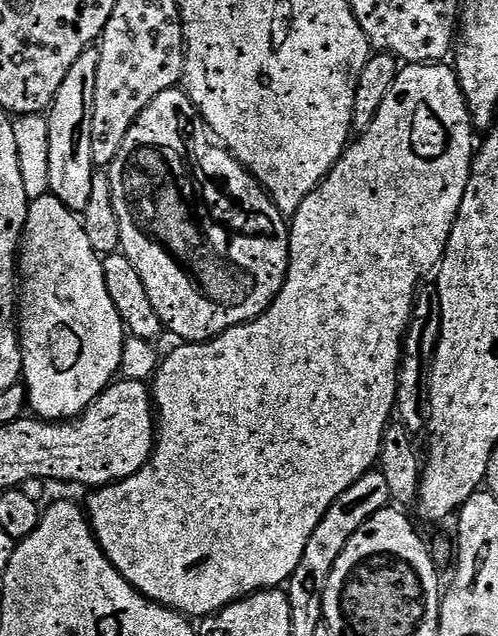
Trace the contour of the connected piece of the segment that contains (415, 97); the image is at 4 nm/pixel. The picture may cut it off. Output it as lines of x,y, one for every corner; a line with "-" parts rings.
409,64
398,73
395,84
391,88
391,92
387,92
387,96
383,100
383,108
379,108
377,118
371,124
369,130
364,131
360,135
361,138
352,143
342,154
337,163
333,165
333,171
325,177
324,182
317,186
315,192
311,192
311,196
307,196
307,200
303,200
303,204
297,210
297,213
291,218
291,233
289,235
289,274
285,278
285,286
281,289
277,299
274,300
272,306
256,318
254,322
244,326
236,326
227,332
221,334
219,338
214,338
208,342
199,342
196,344
181,344
178,350
173,350
169,354
169,359
160,363
159,369
155,375
155,381
151,386
151,397
155,403
156,413
159,415
159,435
155,440
155,449
152,459
144,470
140,470
137,474
132,474
130,478
125,478
121,482
115,482
112,486
103,486
92,491
93,494
89,498
89,506
87,505
87,517
90,526
93,528
93,535
99,545
103,548
105,559
111,563
113,567
119,571
124,578
140,592
145,595
150,602
159,602
163,606
168,606
171,610
176,610
179,614
184,614
193,620
204,620
210,616
216,616
221,613
227,606
234,605
242,599
256,594
263,590
272,590
281,588
292,578
293,573
299,568
299,564
303,560
303,554
307,552
307,544
311,540
311,536
319,524
323,520
323,516
333,507
335,500
339,500
339,496
343,496
343,492
347,492
347,488
351,488
364,474
370,473
378,465
381,457
381,449
384,444
385,429
390,425
391,419
395,414
397,405
397,386
401,373
401,355
403,353
403,343
405,340
405,332
409,328
409,319
413,317
413,304
417,300
421,277
424,274
432,275
438,269
439,263
445,257
445,249
449,243
449,237
453,231
453,225
457,219
459,208
463,204
463,196
465,189
469,183
469,173
473,171
473,159
475,157
475,142
473,146
473,133
475,127
473,124
473,116
469,112
469,105
465,102
465,94
461,90
461,81
457,79
456,73
452,69
448,70
445,64

